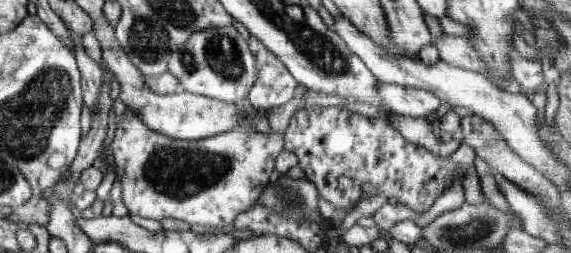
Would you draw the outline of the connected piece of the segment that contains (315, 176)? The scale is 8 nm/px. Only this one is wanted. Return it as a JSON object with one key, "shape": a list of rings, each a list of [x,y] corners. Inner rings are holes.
{"shape":[[[337,106],[297,110],[283,140],[285,150],[296,155],[305,177],[316,186],[319,194],[336,210],[344,212],[362,199],[374,197],[382,189],[388,191],[384,193],[387,198],[396,197],[399,204],[420,215],[451,187],[457,171],[464,173],[465,177],[474,165],[476,155],[473,147],[461,144],[449,158],[442,158],[410,144],[388,117],[369,118]]]}

